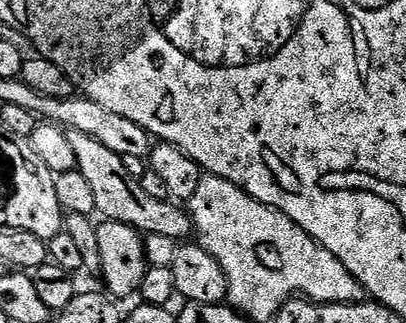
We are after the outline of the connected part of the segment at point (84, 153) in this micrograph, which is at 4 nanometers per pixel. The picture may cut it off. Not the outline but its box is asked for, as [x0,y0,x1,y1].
[66,131,192,241]

